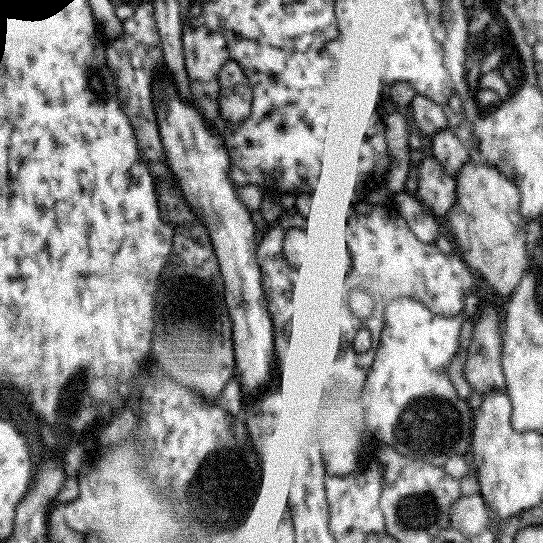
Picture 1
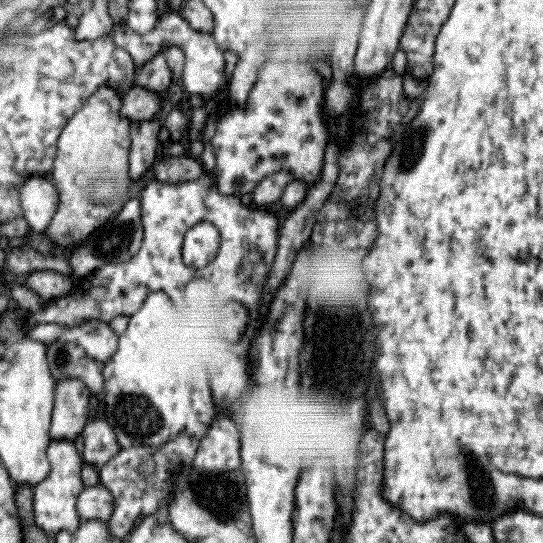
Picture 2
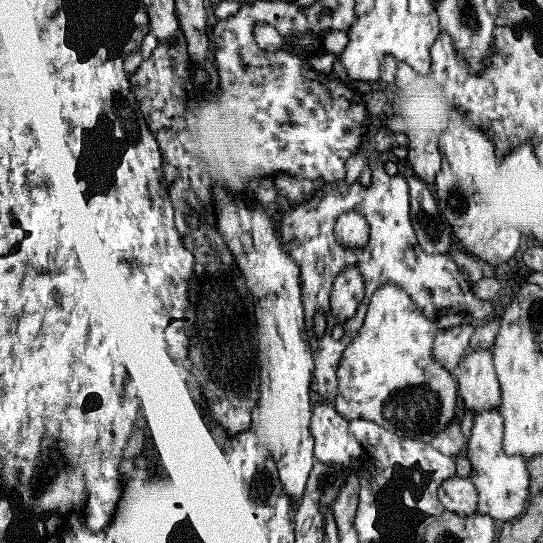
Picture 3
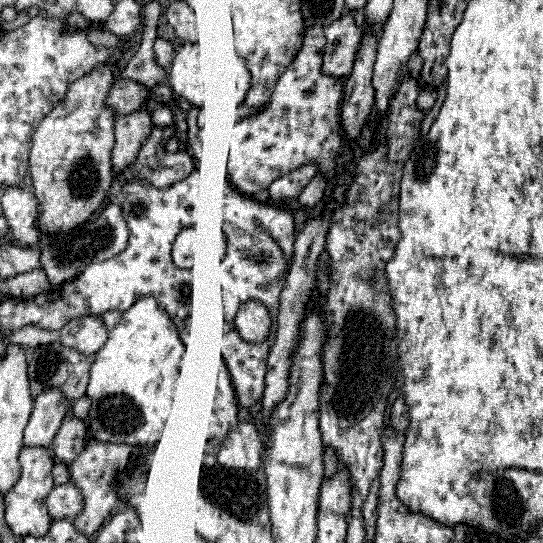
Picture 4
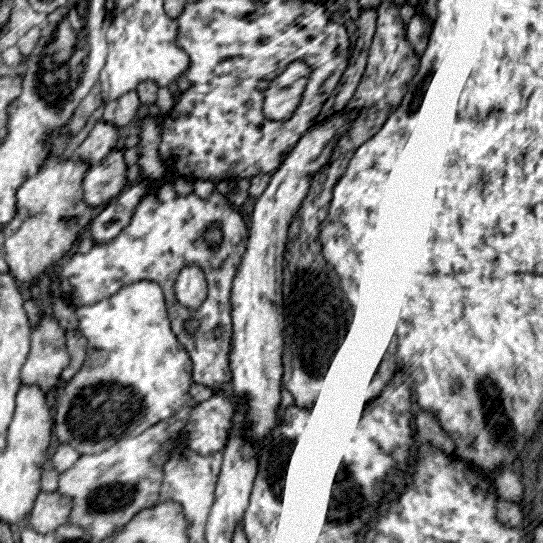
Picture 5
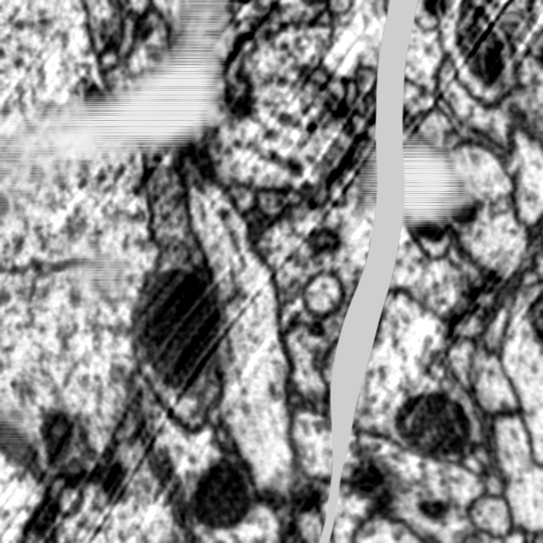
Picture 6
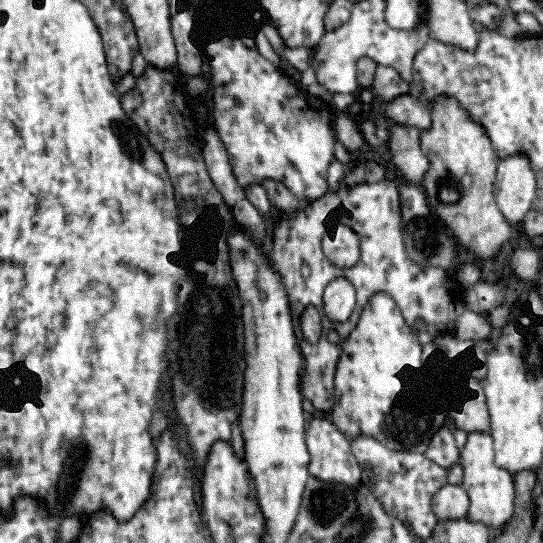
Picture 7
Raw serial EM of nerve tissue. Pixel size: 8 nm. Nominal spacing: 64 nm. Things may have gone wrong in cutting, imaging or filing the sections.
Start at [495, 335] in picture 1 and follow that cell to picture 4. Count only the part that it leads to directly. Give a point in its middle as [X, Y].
[49, 408]

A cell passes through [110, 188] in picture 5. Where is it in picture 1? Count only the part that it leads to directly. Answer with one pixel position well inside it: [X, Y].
[436, 187]

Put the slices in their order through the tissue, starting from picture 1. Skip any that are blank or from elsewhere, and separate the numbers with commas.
1, 5, 6, 3, 7, 2, 4

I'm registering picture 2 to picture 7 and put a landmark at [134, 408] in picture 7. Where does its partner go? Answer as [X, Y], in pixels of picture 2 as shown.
[406, 407]

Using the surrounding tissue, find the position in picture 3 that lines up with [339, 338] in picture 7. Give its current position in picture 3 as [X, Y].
[343, 335]

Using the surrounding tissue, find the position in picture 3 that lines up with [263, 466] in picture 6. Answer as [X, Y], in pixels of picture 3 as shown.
[289, 454]

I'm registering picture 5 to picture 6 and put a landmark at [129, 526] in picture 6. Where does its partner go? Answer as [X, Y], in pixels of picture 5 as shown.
[438, 536]

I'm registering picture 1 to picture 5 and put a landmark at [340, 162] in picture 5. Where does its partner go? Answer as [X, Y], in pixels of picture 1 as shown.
[155, 167]

